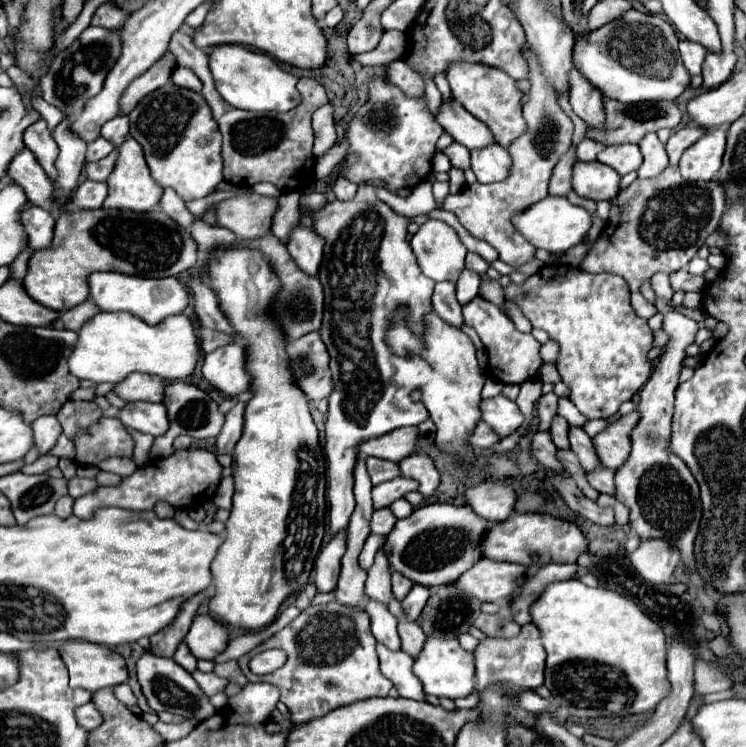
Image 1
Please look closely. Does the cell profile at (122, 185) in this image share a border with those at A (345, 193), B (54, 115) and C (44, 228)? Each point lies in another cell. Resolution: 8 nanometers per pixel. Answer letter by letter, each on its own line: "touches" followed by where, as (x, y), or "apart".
A: apart
B: apart
C: apart

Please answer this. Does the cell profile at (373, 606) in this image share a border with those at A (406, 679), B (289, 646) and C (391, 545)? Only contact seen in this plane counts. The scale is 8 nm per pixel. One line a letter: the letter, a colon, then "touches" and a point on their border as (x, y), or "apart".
A: touches (387, 646)
B: touches (370, 624)
C: apart

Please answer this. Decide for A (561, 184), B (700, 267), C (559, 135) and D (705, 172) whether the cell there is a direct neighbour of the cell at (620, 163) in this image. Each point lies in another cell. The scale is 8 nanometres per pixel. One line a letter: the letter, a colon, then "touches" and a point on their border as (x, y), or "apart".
A: apart
B: apart
C: apart
D: apart

